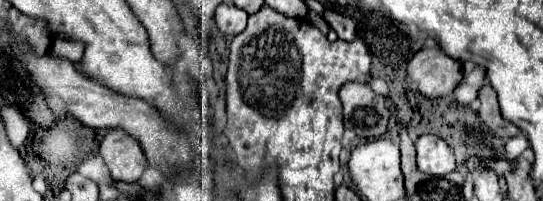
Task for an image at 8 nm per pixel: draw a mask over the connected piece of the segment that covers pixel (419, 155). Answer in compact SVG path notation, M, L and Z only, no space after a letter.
M420 135L414 143L416 147L416 163L418 169L426 175L444 177L454 171L454 155L448 145L436 135Z

